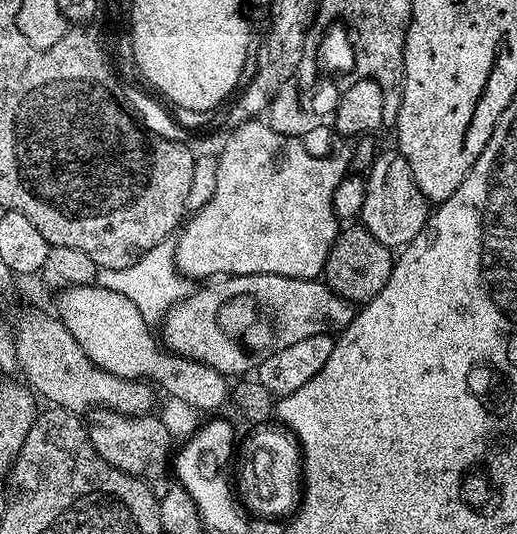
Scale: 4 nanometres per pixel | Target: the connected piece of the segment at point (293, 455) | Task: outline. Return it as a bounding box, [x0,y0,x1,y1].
[235,424,303,518]

